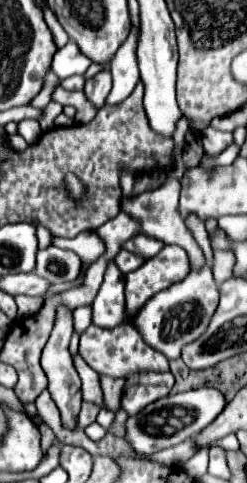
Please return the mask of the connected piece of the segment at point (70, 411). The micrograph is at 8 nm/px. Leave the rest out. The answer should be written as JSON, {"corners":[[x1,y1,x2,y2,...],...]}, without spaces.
{"corners":[[59,308,59,318,53,326,51,338,43,350,41,356,41,366,49,378,49,392,53,402,57,404,59,412,61,412,61,422,65,428,75,430,77,428,77,416,79,416,79,408,81,408,81,378,73,366,73,358,69,354,69,340,73,334,73,316,71,312,67,312,67,308]]}

